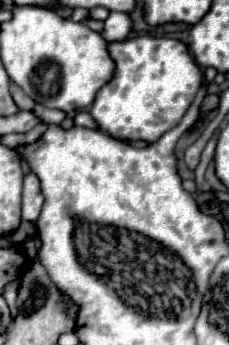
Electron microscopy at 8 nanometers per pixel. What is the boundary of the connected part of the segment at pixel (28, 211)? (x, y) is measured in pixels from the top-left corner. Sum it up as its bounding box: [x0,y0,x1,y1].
[23,172,43,226]

